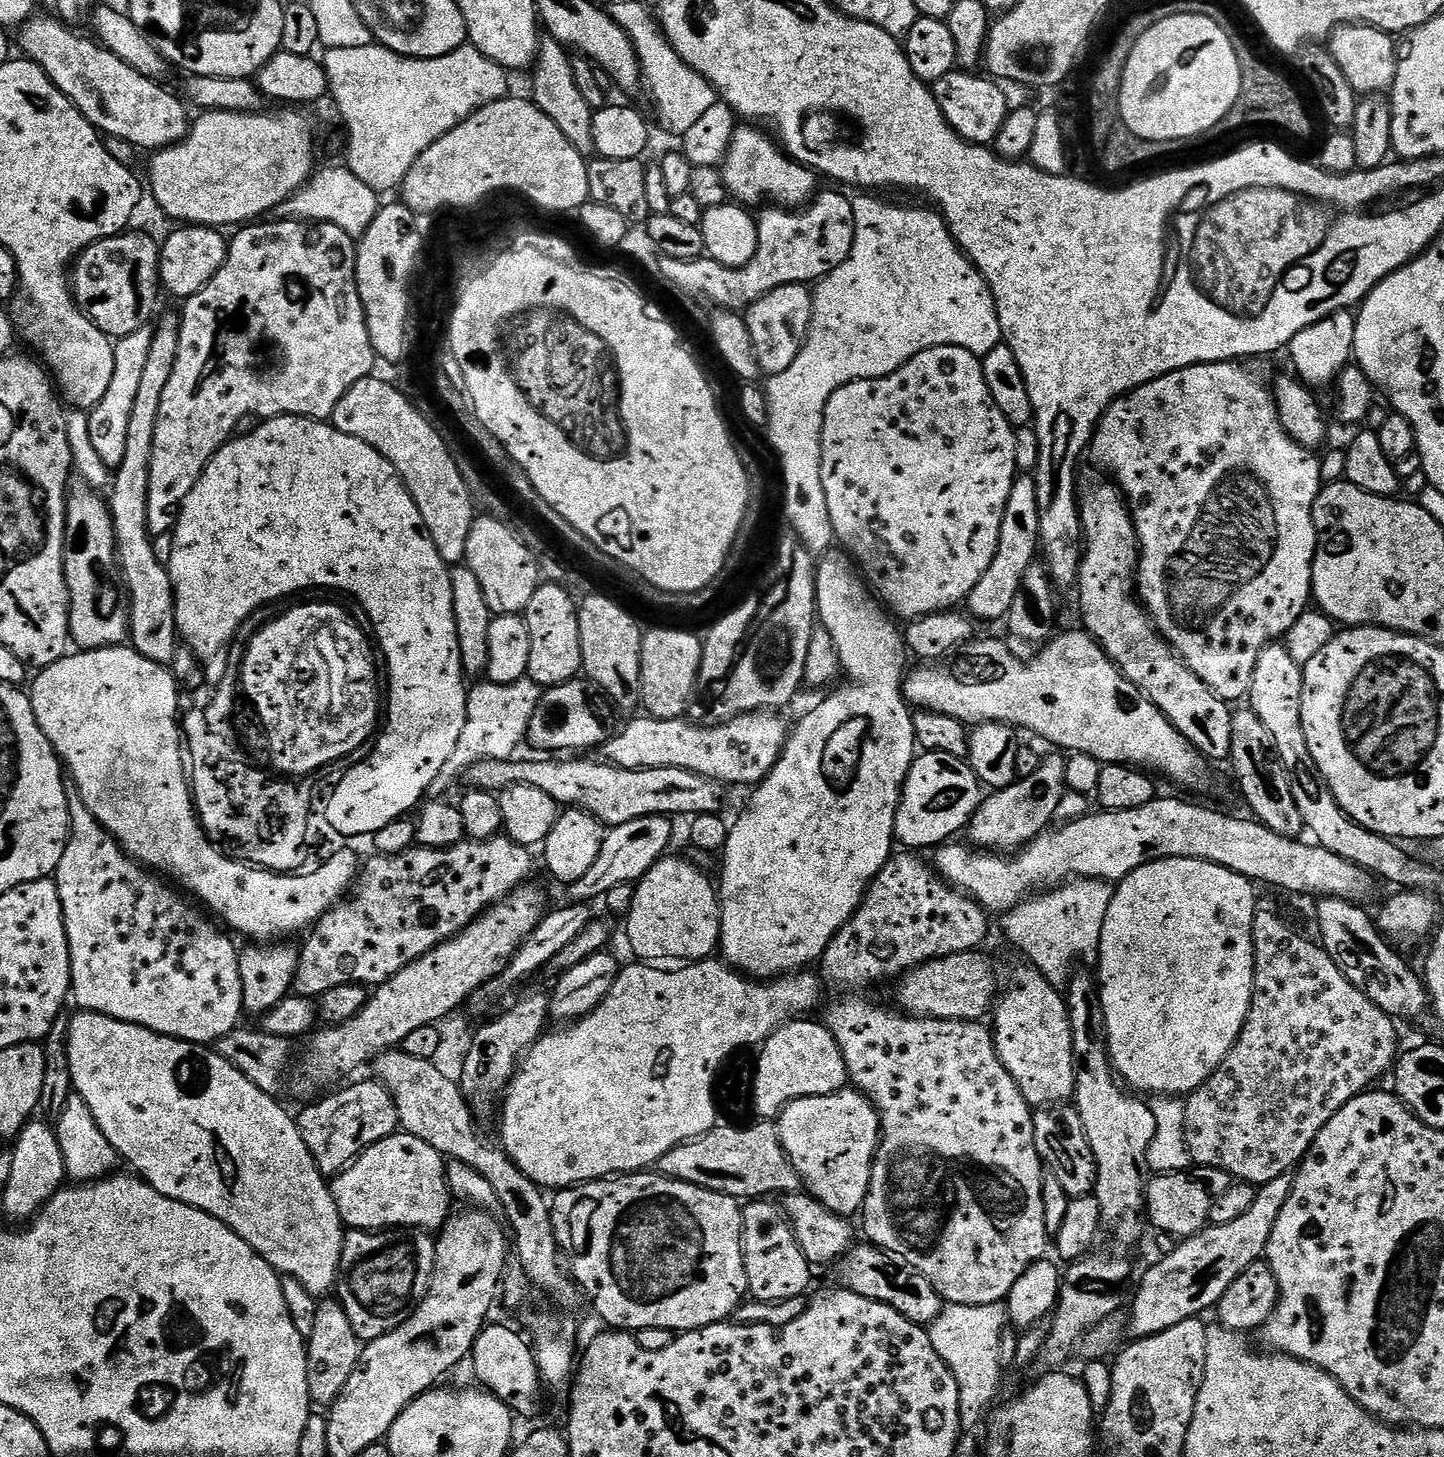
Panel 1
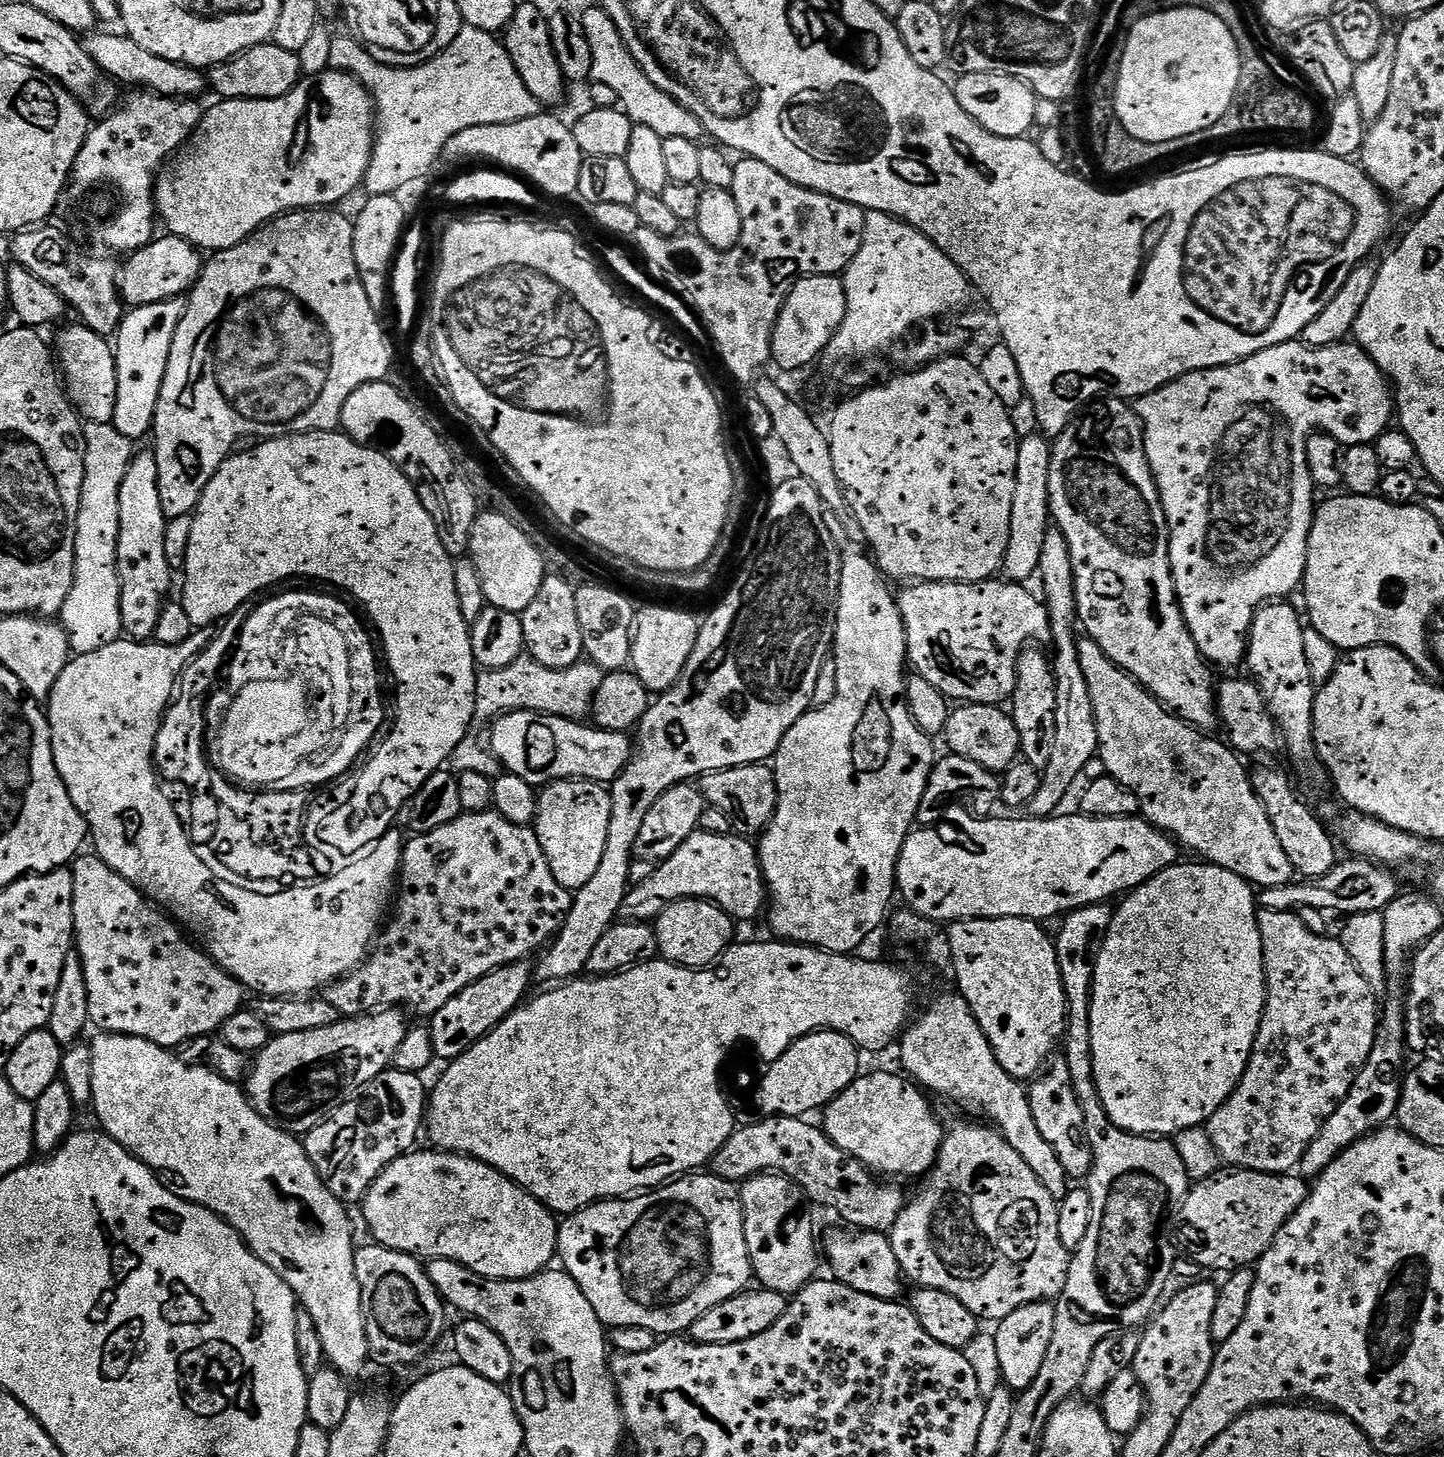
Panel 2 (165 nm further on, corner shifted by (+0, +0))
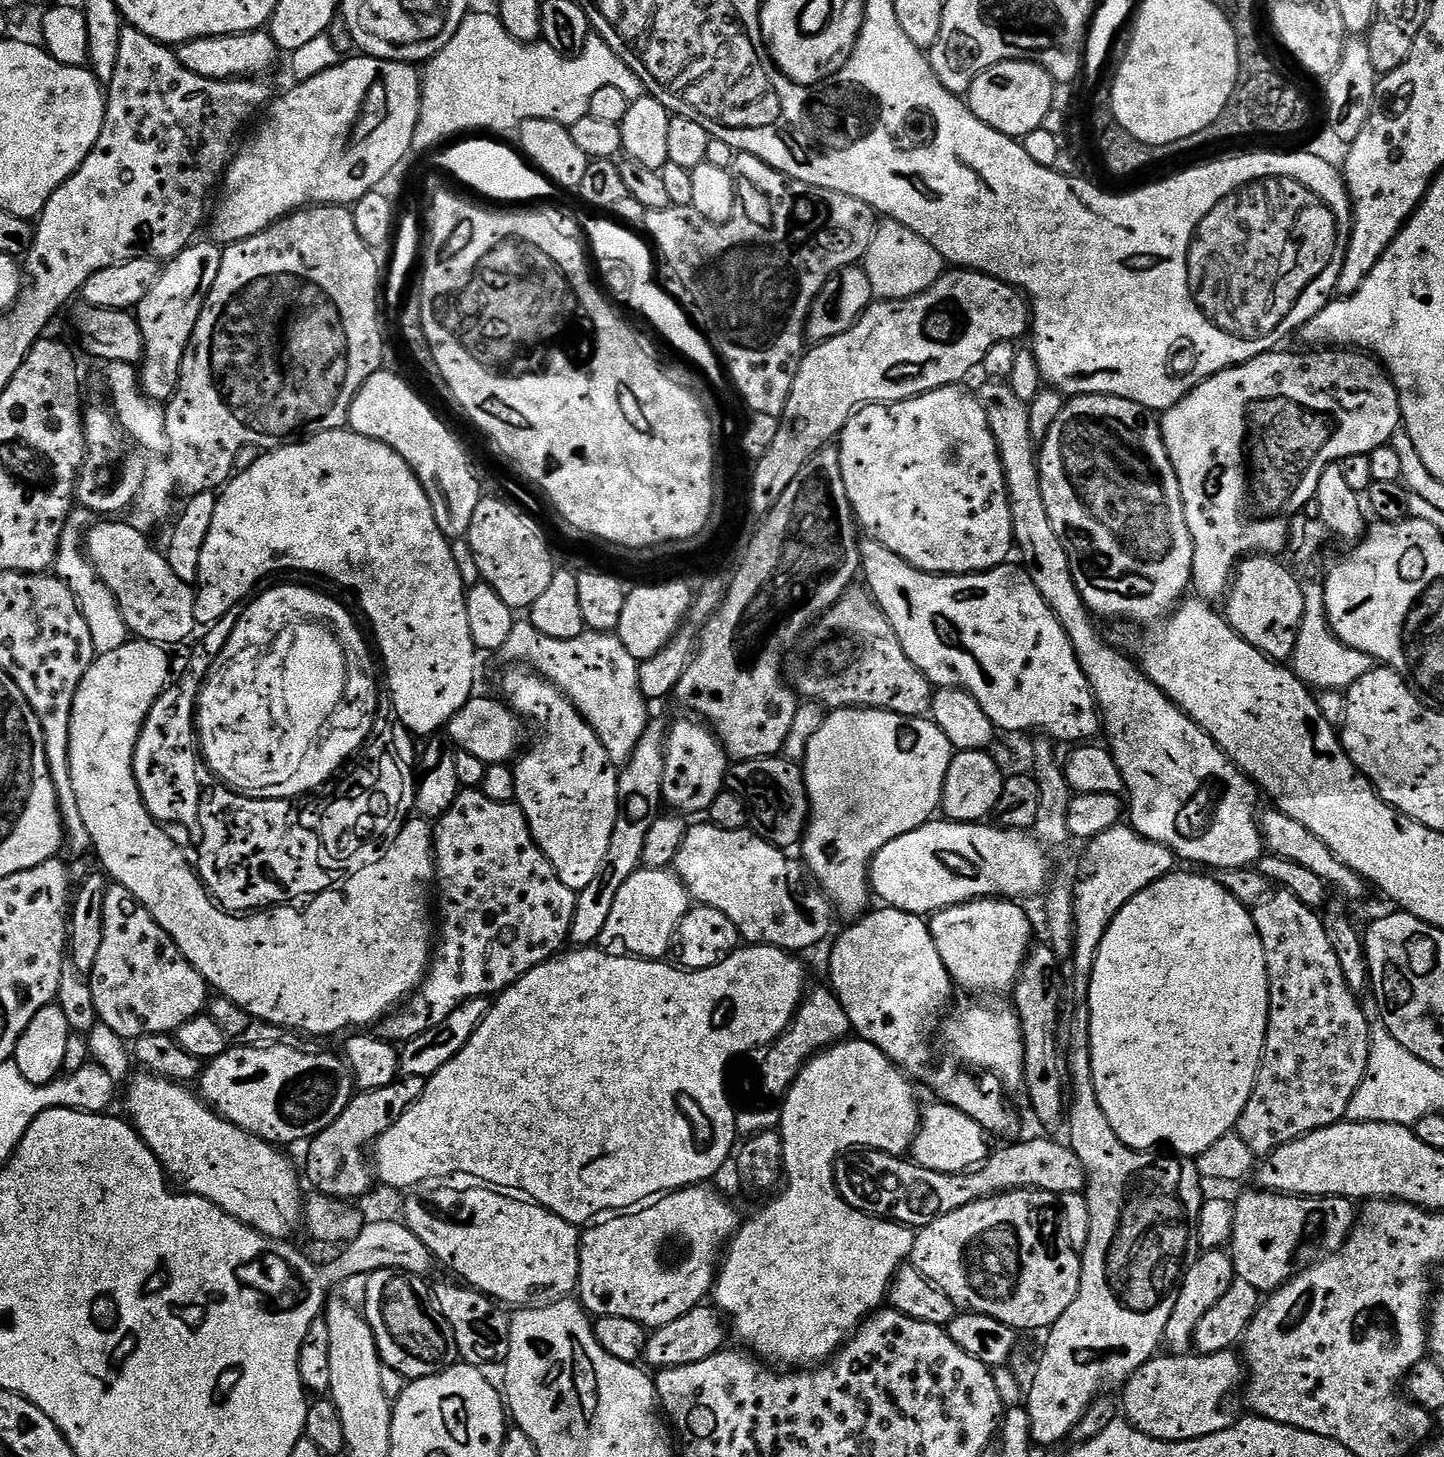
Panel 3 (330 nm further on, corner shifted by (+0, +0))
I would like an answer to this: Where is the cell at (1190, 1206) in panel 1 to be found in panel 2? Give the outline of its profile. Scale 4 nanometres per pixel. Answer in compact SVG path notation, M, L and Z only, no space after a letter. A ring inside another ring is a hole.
M1235 1166L1221 1167L1220 1171L1215 1172L1214 1174L1210 1174L1210 1178L1206 1178L1205 1180L1195 1181L1195 1183L1193 1183L1191 1187L1189 1187L1188 1192L1185 1194L1183 1200L1179 1201L1177 1208L1180 1209L1178 1209L1176 1212L1176 1224L1178 1227L1180 1227L1180 1229L1177 1230L1176 1232L1177 1237L1175 1236L1175 1239L1178 1241L1178 1244L1179 1244L1178 1239L1180 1239L1180 1244L1182 1247L1185 1248L1186 1251L1188 1251L1189 1258L1192 1259L1193 1262L1196 1263L1197 1266L1200 1268L1209 1268L1209 1270L1212 1272L1224 1272L1223 1274L1231 1274L1235 1272L1236 1269L1238 1268L1252 1268L1253 1265L1255 1265L1262 1258L1262 1254L1266 1254L1266 1250L1274 1242L1274 1238L1278 1234L1278 1230L1282 1230L1282 1226L1284 1225L1284 1223L1286 1223L1287 1220L1289 1220L1292 1217L1292 1215L1294 1215L1294 1213L1298 1210L1298 1206L1302 1206L1302 1202L1306 1202L1306 1198L1308 1197L1309 1187L1310 1187L1309 1181L1301 1178L1299 1175L1296 1174L1277 1174L1275 1172L1259 1172L1258 1170L1250 1170L1249 1168L1237 1168Z

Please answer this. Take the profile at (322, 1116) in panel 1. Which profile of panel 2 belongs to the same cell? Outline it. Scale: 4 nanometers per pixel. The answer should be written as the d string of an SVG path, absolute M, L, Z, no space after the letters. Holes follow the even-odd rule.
M389 1070L378 1074L370 1082L366 1082L343 1104L338 1105L329 1116L323 1117L317 1128L311 1128L302 1143L314 1170L322 1178L326 1190L334 1194L346 1206L359 1205L370 1186L405 1152L411 1152L417 1147L416 1139L422 1136L422 1129L426 1124L426 1091L424 1090L417 1073L397 1072Z

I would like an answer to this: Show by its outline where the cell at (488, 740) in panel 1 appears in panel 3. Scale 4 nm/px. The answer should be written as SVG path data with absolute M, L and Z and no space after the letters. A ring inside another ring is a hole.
M518 620L498 654L500 658L511 658L511 663L527 664L555 685L598 734L616 767L628 763L645 733L650 715L638 682L639 661L626 650L619 635L587 629L578 638L554 639L543 634L530 620Z

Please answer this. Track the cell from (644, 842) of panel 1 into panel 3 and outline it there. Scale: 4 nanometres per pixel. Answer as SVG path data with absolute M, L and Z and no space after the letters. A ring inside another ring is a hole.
M696 718L688 719L692 720L676 720L667 729L664 742L664 777L662 778L660 794L663 803L667 807L669 804L672 807L669 809L675 810L677 813L700 812L700 814L704 814L714 802L714 798L718 798L718 794L725 791L730 757L724 751L724 747L720 745L720 741L717 740L716 733L707 723Z

